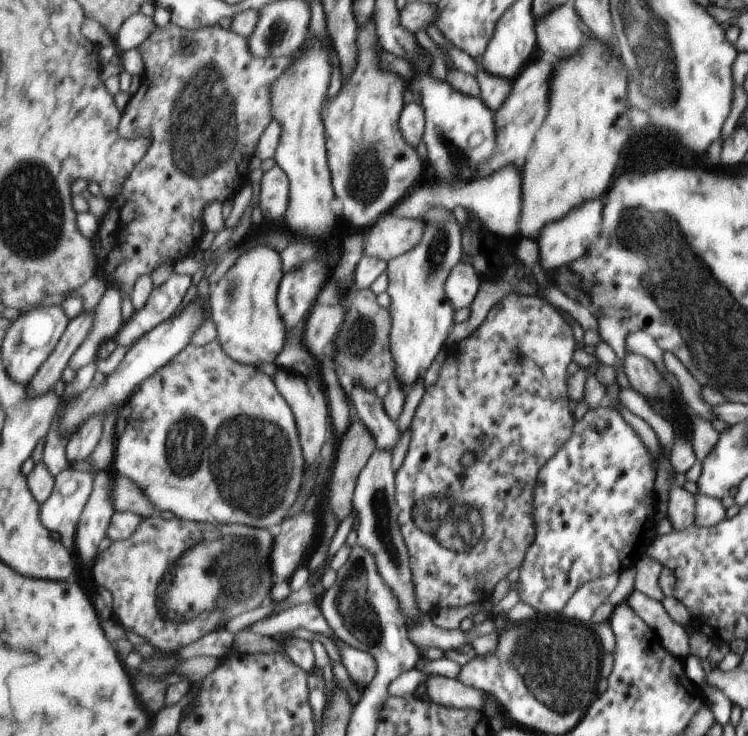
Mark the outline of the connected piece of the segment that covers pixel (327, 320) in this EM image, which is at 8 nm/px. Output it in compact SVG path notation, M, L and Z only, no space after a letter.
M315 304L315 336L313 336L313 312L307 314L305 320L305 330L303 330L303 342L309 348L311 354L317 358L323 358L319 354L329 352L329 344L333 340L333 334L337 332L339 324L343 322L346 310L341 308L341 304Z

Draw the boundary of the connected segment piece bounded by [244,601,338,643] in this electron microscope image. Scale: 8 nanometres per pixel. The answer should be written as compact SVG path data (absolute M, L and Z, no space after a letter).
M313 601L291 606L279 614L255 621L244 630L253 632L256 636L271 637L274 634L287 633L298 628L321 634L329 638L331 642L338 643L333 630L327 626L325 619L321 616L321 611L313 604Z

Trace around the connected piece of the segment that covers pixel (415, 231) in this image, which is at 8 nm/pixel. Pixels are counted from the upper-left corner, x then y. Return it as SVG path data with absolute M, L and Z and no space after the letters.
M385 214L364 232L364 255L387 262L413 248L423 234L423 220Z

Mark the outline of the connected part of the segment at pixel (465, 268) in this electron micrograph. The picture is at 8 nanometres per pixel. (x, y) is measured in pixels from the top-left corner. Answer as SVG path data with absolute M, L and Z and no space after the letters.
M459 260L455 266L452 266L452 270L444 282L445 296L449 299L449 302L452 302L455 310L465 308L475 298L479 284L473 266L463 264Z

